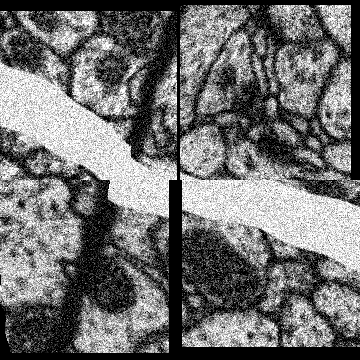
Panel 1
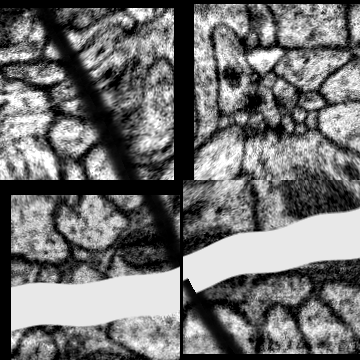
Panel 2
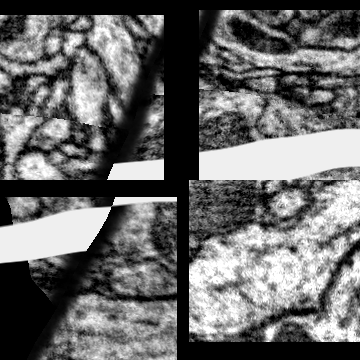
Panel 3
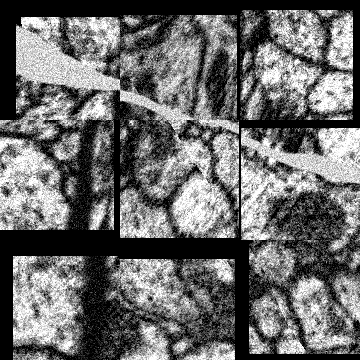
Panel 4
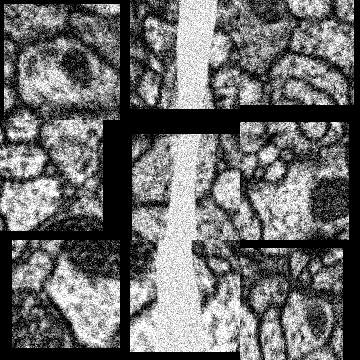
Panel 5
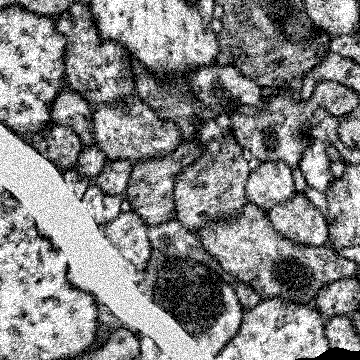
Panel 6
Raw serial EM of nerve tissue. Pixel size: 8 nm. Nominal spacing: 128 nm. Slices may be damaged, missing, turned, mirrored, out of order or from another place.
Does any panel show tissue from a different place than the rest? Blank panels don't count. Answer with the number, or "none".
3

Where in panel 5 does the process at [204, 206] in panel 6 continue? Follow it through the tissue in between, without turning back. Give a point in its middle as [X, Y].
[165, 172]

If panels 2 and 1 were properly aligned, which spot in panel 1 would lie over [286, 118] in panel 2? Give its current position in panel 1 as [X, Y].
[292, 152]

